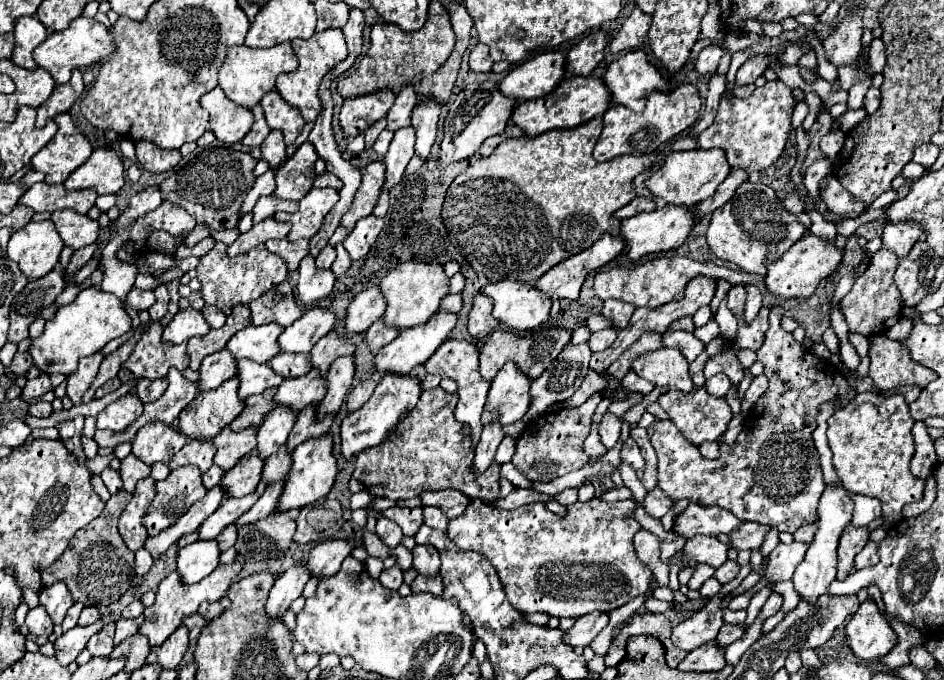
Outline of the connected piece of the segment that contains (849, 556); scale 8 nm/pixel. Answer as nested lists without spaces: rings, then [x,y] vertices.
[[[851,524],[845,528],[845,532],[841,534],[841,540],[839,540],[839,568],[837,568],[839,580],[843,580],[845,576],[849,576],[855,570],[853,558],[867,544],[867,540],[869,540],[867,528],[855,528]]]

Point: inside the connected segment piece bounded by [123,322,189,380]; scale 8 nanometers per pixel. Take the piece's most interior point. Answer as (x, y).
(152, 357)

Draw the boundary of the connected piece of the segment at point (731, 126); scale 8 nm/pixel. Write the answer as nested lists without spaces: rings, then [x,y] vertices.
[[[767,82],[763,88],[755,88],[755,92],[747,100],[733,98],[731,102],[727,102],[727,98],[723,96],[713,126],[709,126],[699,136],[699,146],[703,150],[725,150],[727,160],[733,168],[749,168],[749,174],[763,172],[773,166],[785,150],[789,132],[793,130],[791,114],[795,102],[797,100],[793,94],[789,94],[789,88],[777,86],[777,82]]]

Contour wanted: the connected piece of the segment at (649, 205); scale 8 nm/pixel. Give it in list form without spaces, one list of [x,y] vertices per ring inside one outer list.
[[[635,198],[629,206],[619,208],[619,210],[615,212],[615,218],[625,220],[625,218],[637,216],[637,214],[641,214],[641,212],[651,212],[651,210],[655,210],[655,202],[653,202],[653,200],[647,200],[647,198]]]

